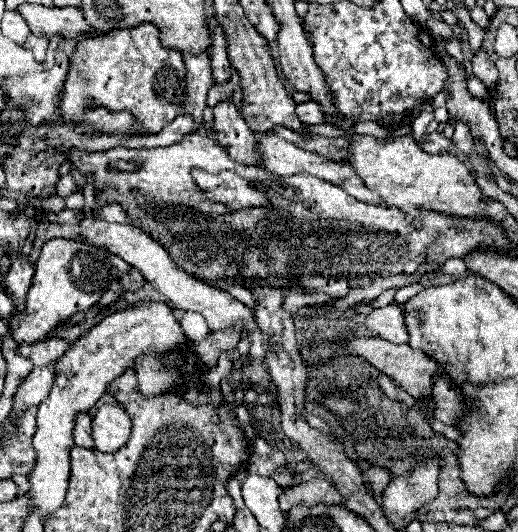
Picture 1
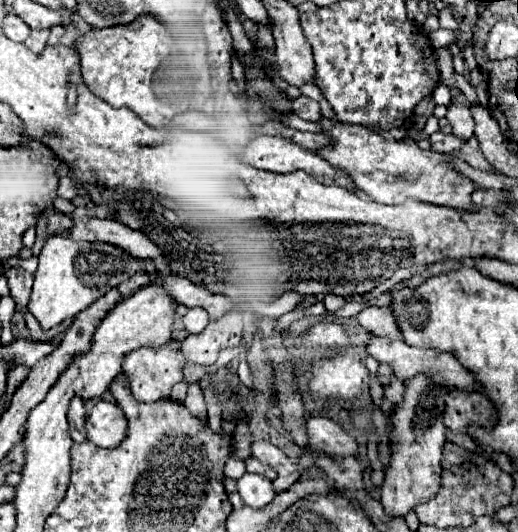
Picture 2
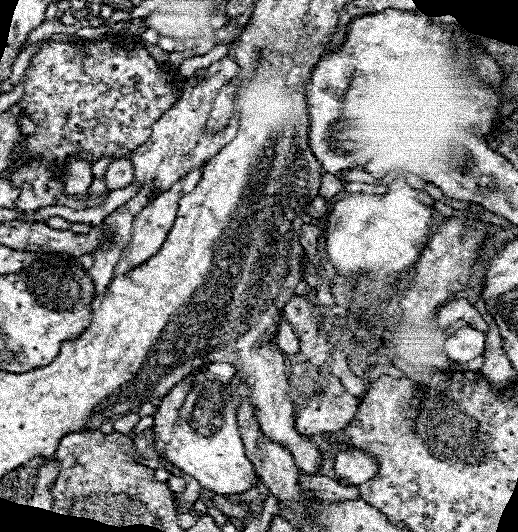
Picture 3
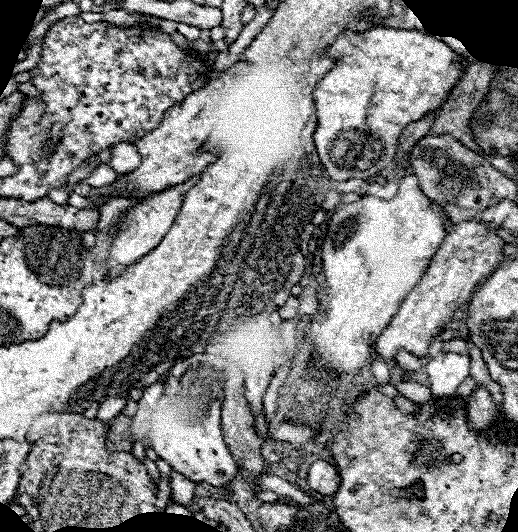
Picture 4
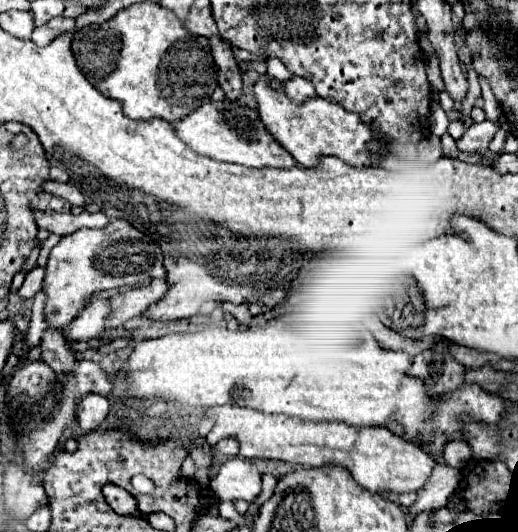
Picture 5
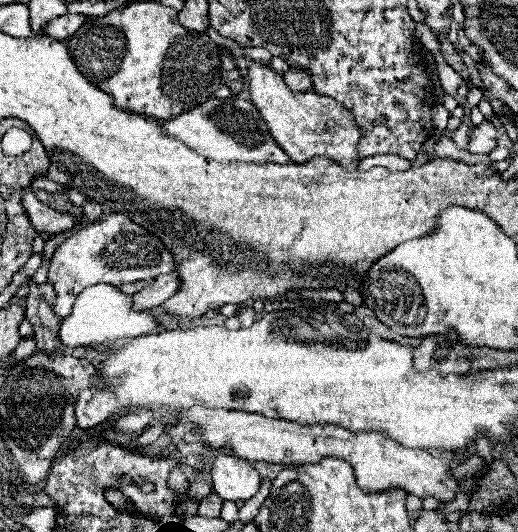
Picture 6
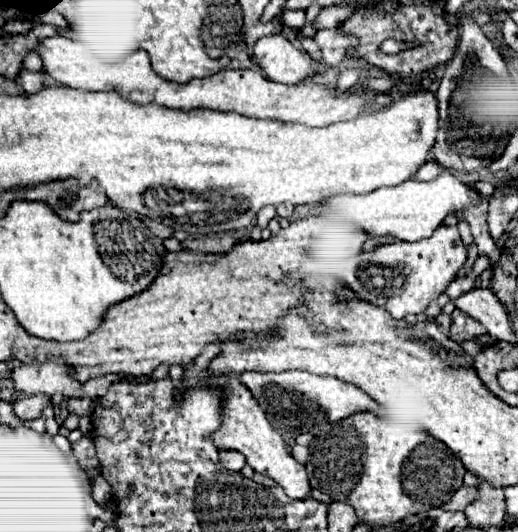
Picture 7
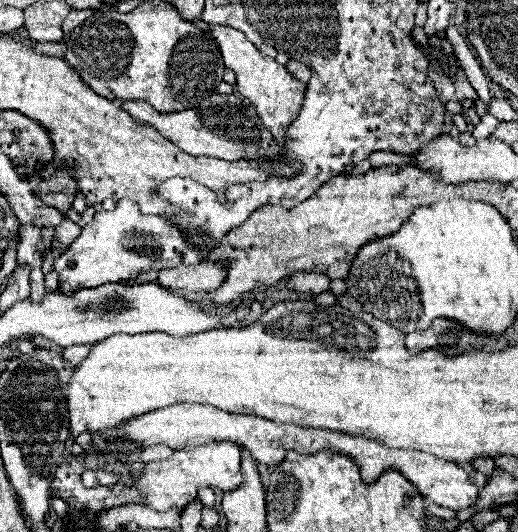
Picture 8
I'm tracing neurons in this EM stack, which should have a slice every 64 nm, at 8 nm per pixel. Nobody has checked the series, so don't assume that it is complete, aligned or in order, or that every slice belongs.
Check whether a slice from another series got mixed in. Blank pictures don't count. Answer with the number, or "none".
none

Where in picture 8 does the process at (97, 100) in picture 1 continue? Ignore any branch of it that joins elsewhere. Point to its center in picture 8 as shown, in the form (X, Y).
(130, 59)

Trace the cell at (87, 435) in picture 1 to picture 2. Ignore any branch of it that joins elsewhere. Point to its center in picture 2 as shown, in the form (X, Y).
(77, 412)

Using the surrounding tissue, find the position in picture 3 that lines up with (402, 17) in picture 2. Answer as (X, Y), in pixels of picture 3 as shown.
(69, 51)

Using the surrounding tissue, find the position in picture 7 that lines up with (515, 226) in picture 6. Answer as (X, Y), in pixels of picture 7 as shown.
(6, 320)

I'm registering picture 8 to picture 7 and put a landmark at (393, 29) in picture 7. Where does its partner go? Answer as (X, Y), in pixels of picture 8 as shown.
(112, 495)

